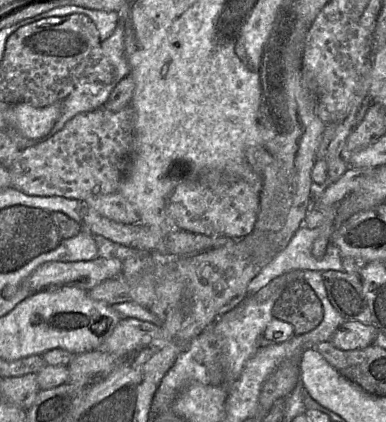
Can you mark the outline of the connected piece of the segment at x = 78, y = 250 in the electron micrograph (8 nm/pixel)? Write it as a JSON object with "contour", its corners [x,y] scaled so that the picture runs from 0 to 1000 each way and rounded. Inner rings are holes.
{"contour":[[[212,545],[199,559],[176,566],[161,566],[145,590],[109,607],[111,618],[98,623],[70,656],[106,626],[127,618],[189,621],[231,618],[256,609],[254,585],[244,559]]]}

